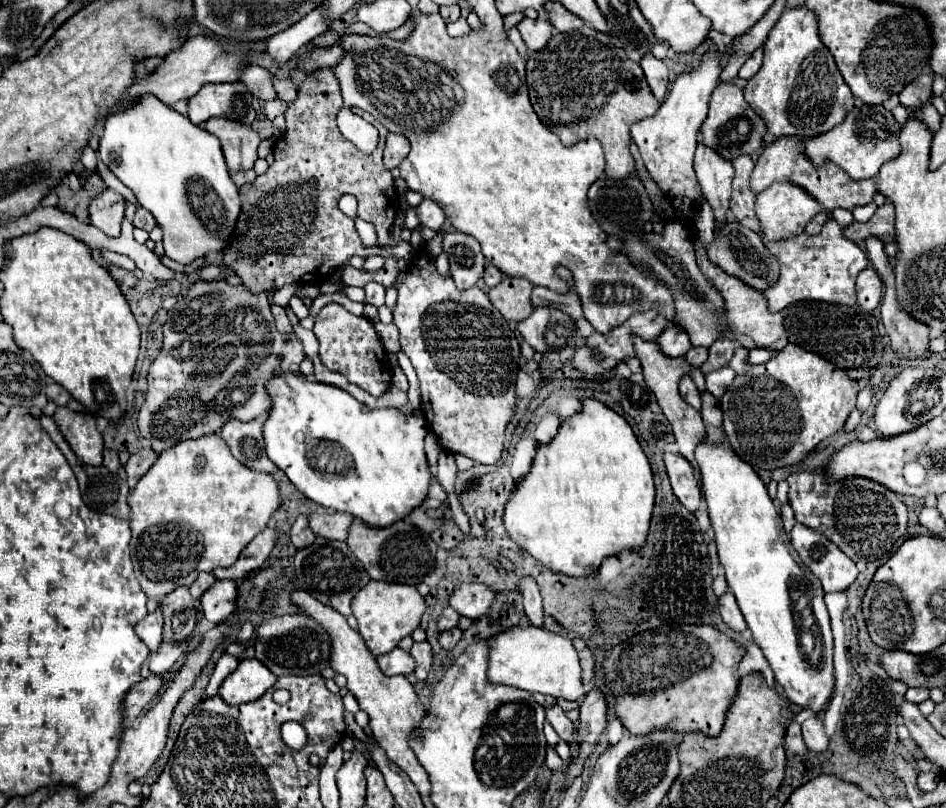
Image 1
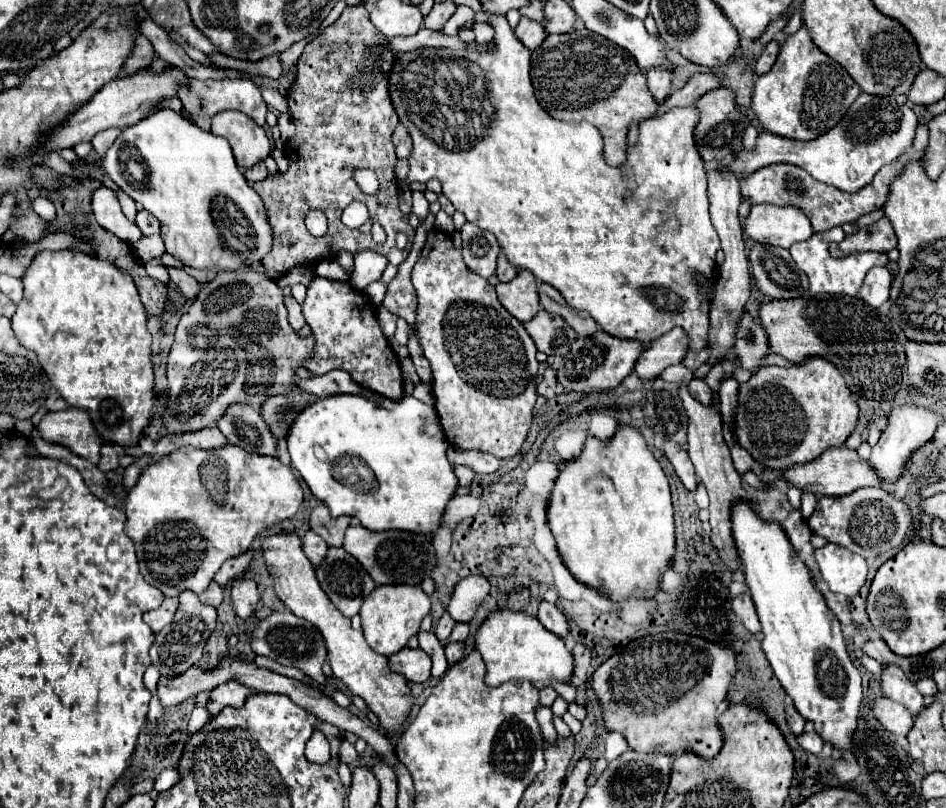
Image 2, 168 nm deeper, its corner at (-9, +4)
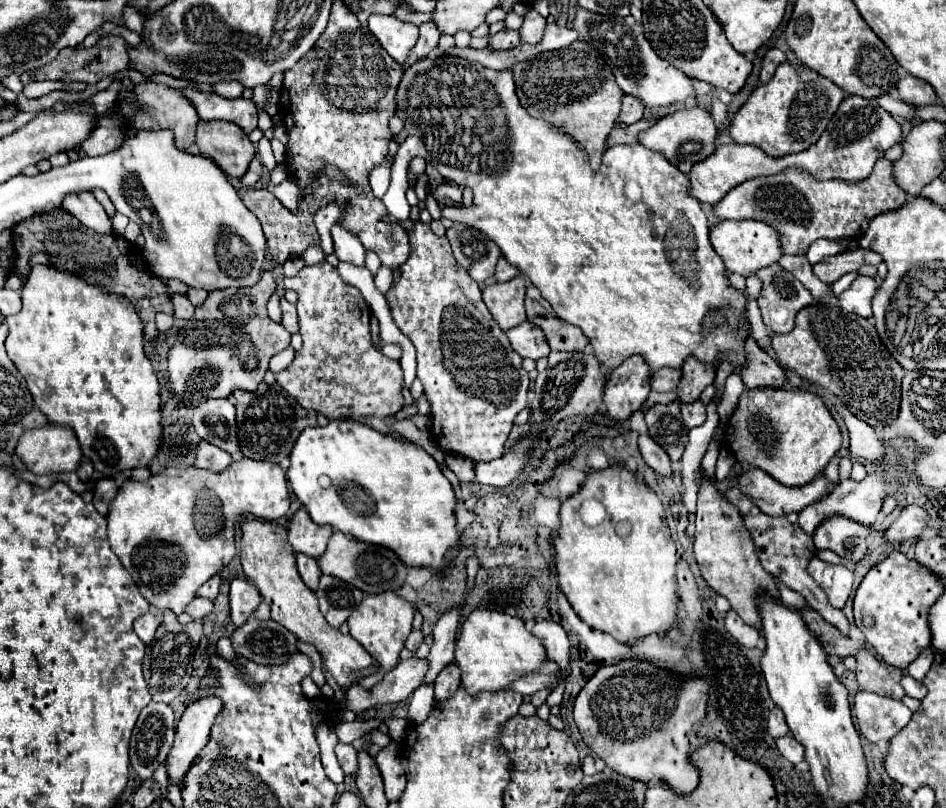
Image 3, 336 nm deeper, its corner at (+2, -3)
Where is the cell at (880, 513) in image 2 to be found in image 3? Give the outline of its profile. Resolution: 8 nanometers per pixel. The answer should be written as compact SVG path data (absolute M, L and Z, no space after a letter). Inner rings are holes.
M841 514L825 518L821 526L813 532L813 542L817 548L829 548L849 562L859 562L867 552L867 540L871 536L871 526L861 526Z

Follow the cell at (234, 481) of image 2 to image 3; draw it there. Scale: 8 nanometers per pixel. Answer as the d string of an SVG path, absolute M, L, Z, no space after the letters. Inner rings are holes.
M241 458L239 462L231 462L231 466L227 466L221 474L213 474L211 470L201 470L195 466L165 466L161 472L151 474L145 482L135 478L125 480L125 484L119 488L119 494L109 504L107 536L111 550L133 576L147 602L159 610L169 608L175 614L181 614L195 598L195 592L233 560L237 520L243 516L253 516L257 520L279 520L287 514L289 502L287 478L279 464Z

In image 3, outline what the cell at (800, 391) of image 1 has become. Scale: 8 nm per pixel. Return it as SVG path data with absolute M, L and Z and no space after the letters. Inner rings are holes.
M745 390L727 422L727 442L739 462L765 470L781 484L811 482L841 448L841 430L825 402L803 390Z

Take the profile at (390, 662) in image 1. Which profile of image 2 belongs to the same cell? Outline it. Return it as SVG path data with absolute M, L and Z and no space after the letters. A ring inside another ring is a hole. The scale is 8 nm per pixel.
M402 649L390 657L390 669L404 675L410 683L424 683L430 679L432 659L422 649Z

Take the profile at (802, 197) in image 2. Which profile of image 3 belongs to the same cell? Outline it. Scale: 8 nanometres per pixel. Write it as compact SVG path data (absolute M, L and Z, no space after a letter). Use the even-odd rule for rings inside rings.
M881 158L873 174L857 184L839 180L819 182L803 170L785 170L777 176L761 176L747 180L725 194L721 202L713 206L713 212L721 220L753 218L771 224L781 232L783 254L805 254L807 248L819 238L857 238L863 236L871 218L881 212L895 210L907 200L907 194L897 186L893 178L893 162Z

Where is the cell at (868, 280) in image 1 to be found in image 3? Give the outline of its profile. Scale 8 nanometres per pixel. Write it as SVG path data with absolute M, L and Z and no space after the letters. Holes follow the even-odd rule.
M857 276L853 284L839 296L839 304L845 312L859 314L863 318L871 318L871 300L877 292L877 282L869 276Z

